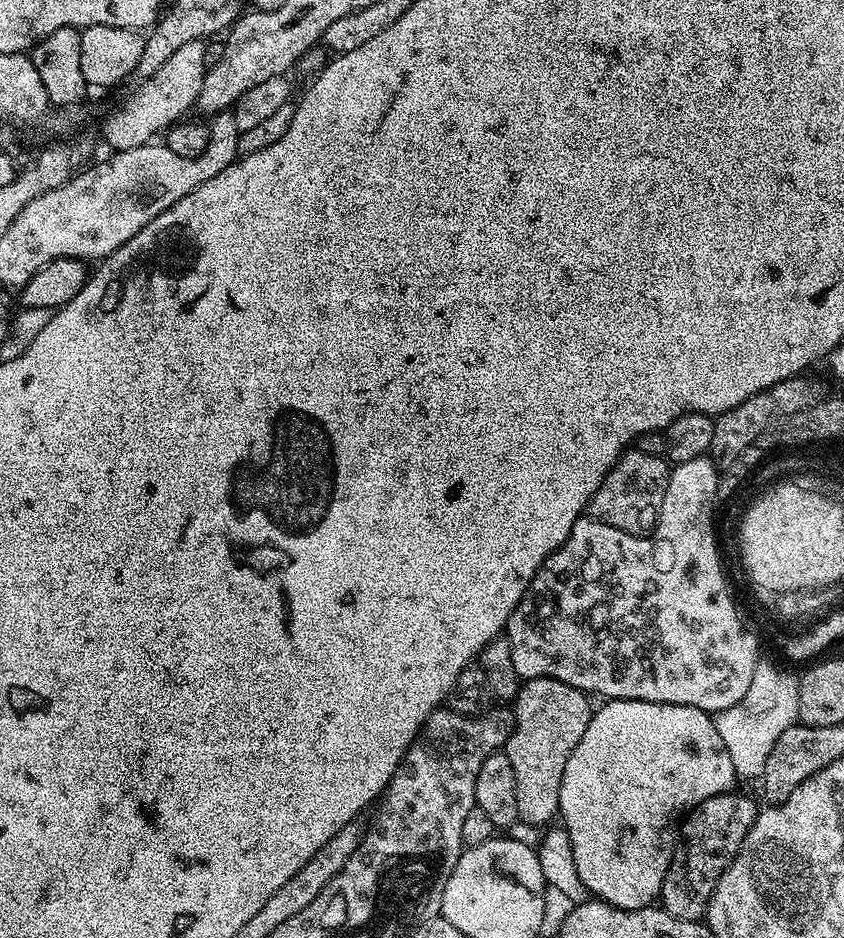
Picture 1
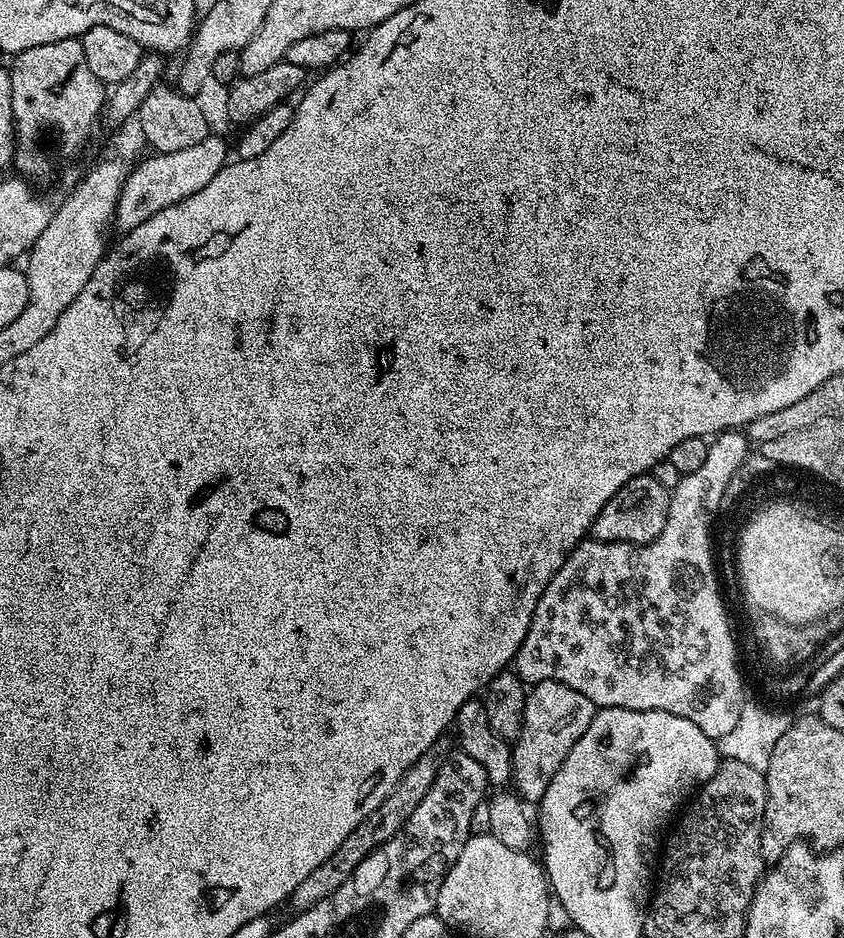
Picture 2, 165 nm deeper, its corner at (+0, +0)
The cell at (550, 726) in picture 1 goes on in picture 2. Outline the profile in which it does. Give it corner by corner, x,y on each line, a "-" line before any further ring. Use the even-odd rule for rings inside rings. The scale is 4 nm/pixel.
543,680
527,689
524,725
520,737
511,745
512,784
514,792
529,805
539,805
554,774
566,762
566,754
574,750
574,742
586,734
597,714
597,707
586,694
578,694
570,686
553,680

